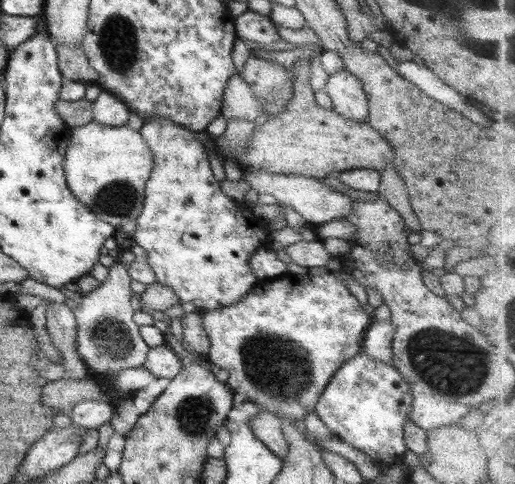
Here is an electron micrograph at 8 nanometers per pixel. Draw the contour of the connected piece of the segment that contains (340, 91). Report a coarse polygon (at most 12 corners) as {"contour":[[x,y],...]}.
{"contour":[[348,70],[329,76],[324,91],[346,120],[367,120],[362,80]]}

